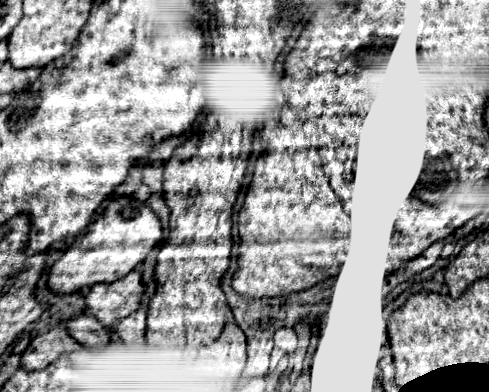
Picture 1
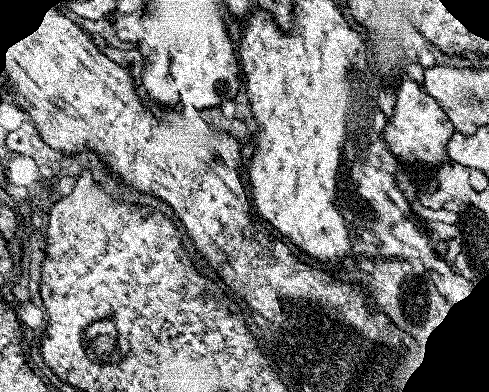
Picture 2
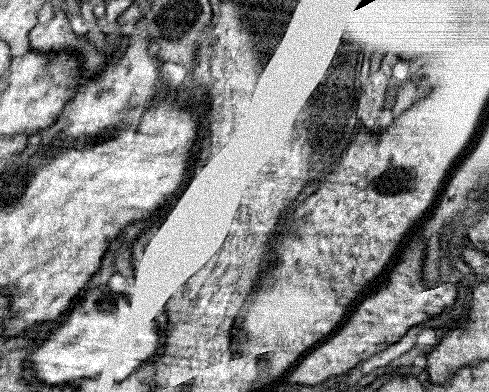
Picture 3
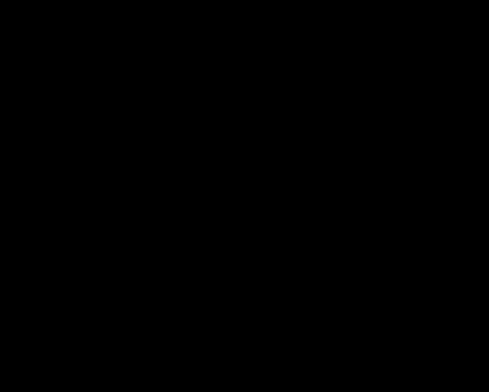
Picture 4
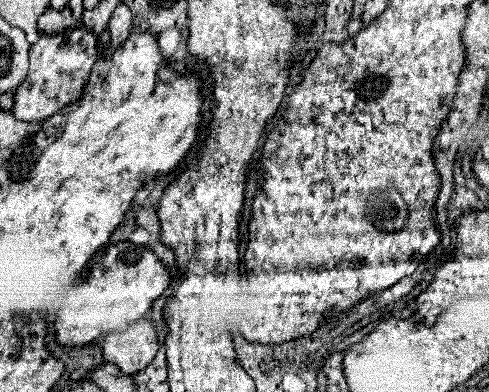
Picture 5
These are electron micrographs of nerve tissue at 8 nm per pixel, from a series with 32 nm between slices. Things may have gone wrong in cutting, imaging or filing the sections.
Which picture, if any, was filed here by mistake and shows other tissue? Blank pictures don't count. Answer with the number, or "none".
none

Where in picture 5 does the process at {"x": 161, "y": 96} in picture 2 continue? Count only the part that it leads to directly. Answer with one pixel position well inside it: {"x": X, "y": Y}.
{"x": 132, "y": 350}

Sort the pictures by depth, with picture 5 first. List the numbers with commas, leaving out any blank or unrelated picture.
5, 1, 3, 2

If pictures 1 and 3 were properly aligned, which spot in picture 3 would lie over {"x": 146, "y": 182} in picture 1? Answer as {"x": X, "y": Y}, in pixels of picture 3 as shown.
{"x": 116, "y": 270}

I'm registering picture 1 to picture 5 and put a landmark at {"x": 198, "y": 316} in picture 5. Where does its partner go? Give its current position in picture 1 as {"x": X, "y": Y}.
{"x": 184, "y": 273}

